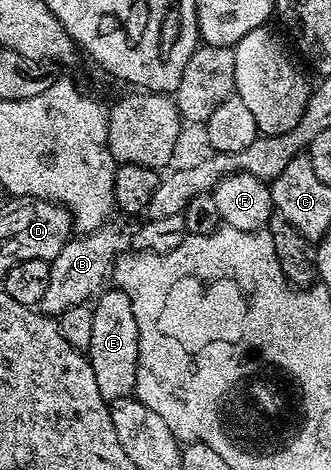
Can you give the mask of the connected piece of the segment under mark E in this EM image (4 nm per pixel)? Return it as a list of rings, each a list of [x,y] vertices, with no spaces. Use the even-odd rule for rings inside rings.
[[[109,286],[96,297],[92,305],[91,346],[87,359],[95,370],[95,383],[106,402],[128,400],[137,387],[137,363],[139,362],[139,322],[135,322],[135,306],[122,288]]]

